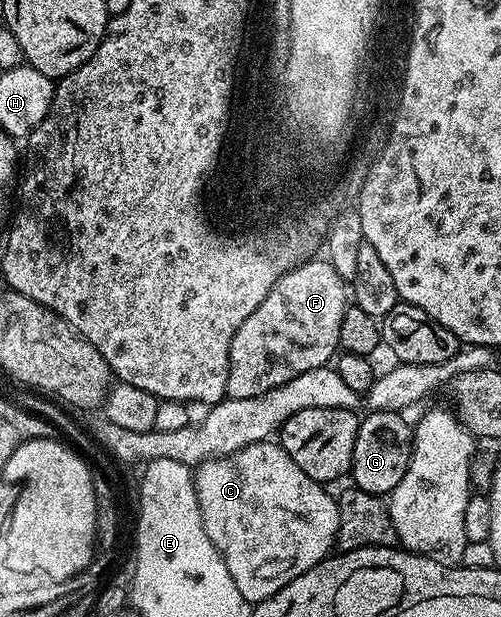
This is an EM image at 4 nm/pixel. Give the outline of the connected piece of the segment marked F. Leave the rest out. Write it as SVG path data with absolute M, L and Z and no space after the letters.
M326 258L310 259L284 273L273 289L269 289L265 301L261 301L261 305L241 321L241 329L233 333L225 360L225 370L229 373L227 398L257 397L261 393L269 393L269 389L277 389L277 385L293 381L293 377L301 377L301 373L309 373L309 369L328 366L336 358L340 350L341 317L345 317L349 306L349 287Z

